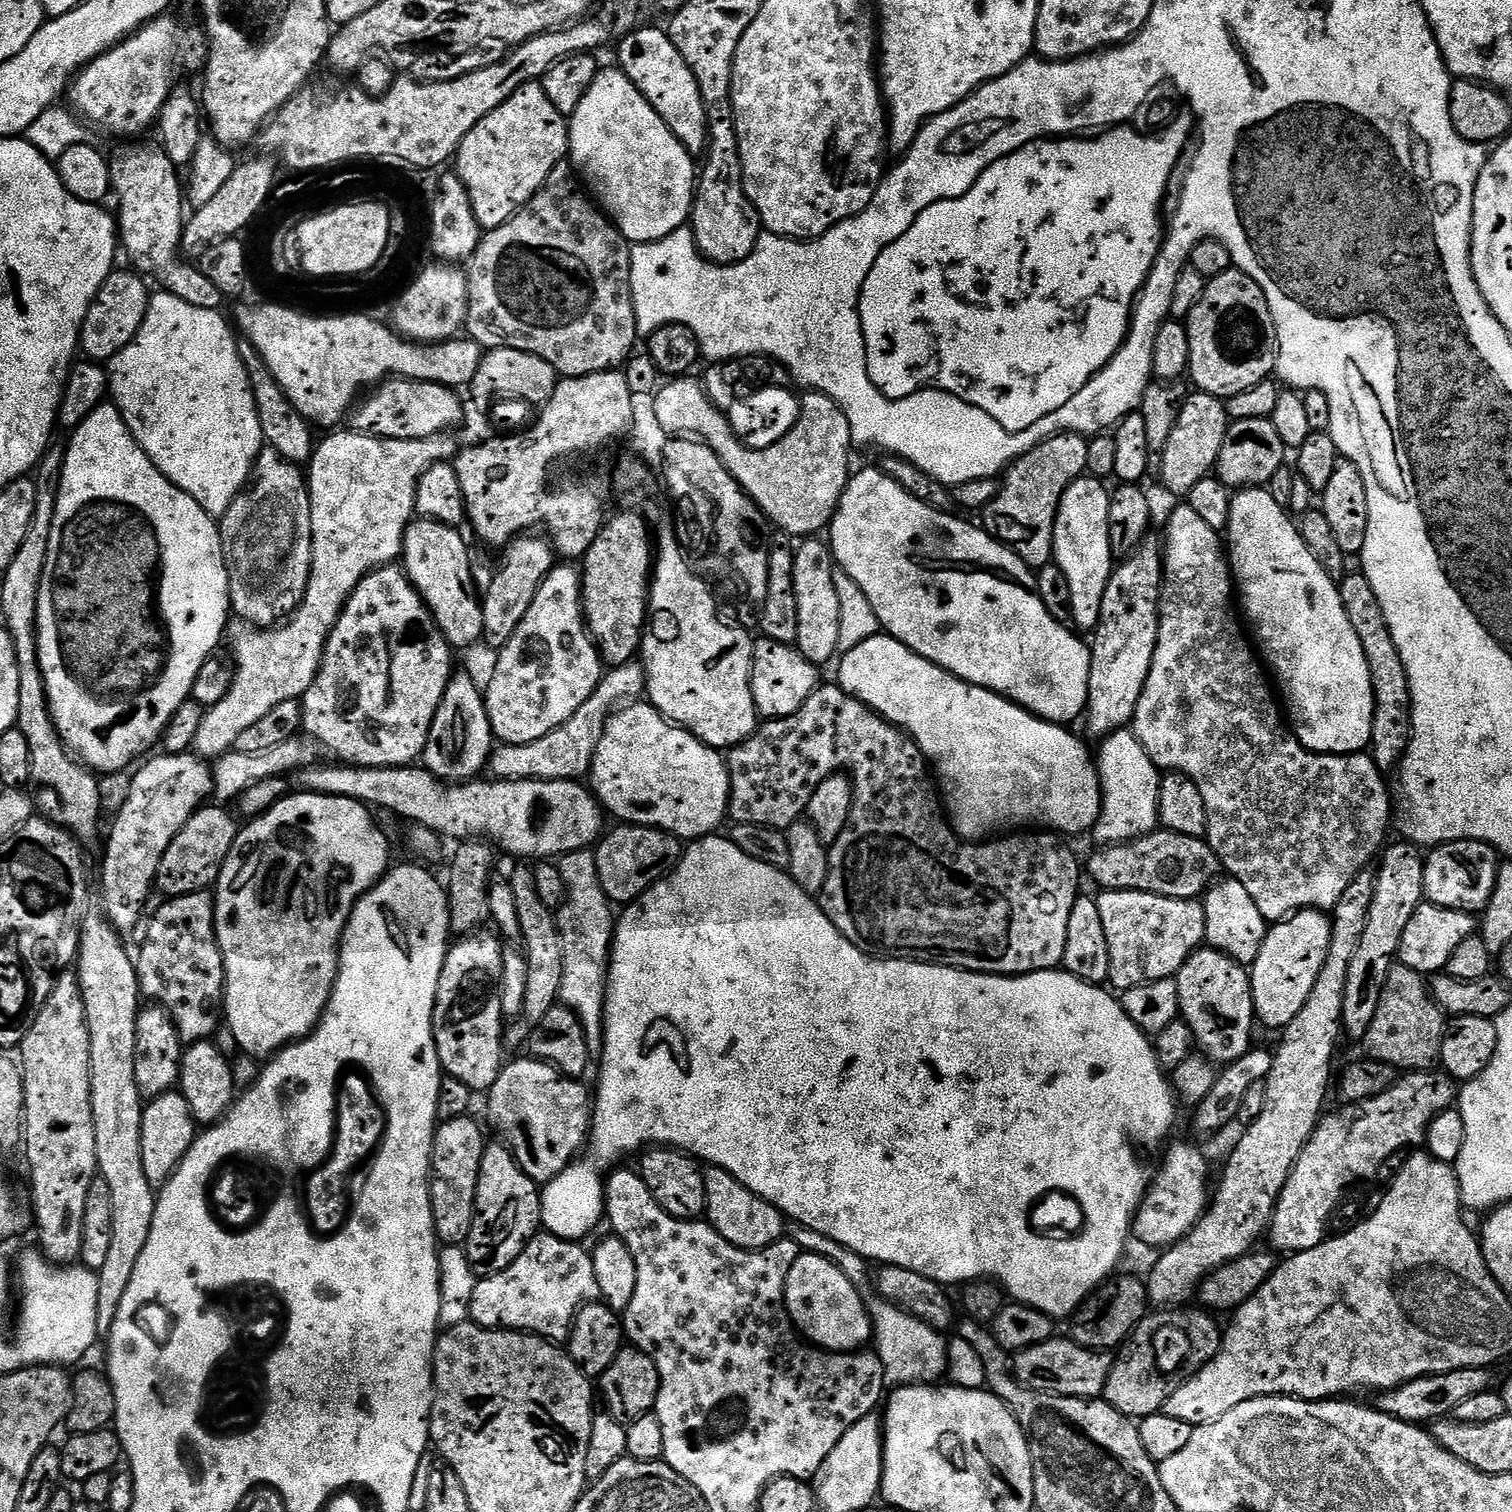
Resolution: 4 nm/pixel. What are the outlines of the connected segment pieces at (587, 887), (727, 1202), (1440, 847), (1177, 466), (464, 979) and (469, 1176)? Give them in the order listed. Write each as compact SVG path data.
M595 851L567 852L559 857L558 867L568 887L568 898L555 913L564 955L560 1000L580 1017L588 1039L588 1055L596 1058L604 1051L604 990L614 939L614 908L602 890Z
M715 1166L703 1169L704 1174L704 1216L708 1225L726 1242L738 1248L765 1248L774 1242L785 1239L786 1217L770 1202L754 1194L738 1178L726 1170Z
M1455 840L1449 844L1438 844L1427 853L1424 860L1424 900L1450 910L1459 912L1483 913L1490 902L1490 894L1494 894L1498 853L1491 844L1484 840Z
M1193 391L1184 401L1178 422L1174 422L1174 430L1170 430L1170 438L1163 452L1159 453L1161 482L1170 491L1180 494L1186 494L1197 482L1202 482L1202 478L1215 469L1229 423L1228 411L1224 409L1221 397Z
M477 930L457 940L460 941L449 947L438 978L432 1037L441 1069L458 1078L473 1094L484 1094L494 1086L506 1060L504 1044L500 1041L500 1023L506 1020L500 997L506 948L501 937L492 930Z
M471 1115L445 1120L437 1127L432 1143L432 1217L436 1227L436 1239L444 1246L464 1246L472 1229L472 1216L476 1213L478 1174L482 1166L482 1154L486 1137Z

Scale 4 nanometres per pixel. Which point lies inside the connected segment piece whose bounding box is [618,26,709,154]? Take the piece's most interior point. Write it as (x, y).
(648, 57)

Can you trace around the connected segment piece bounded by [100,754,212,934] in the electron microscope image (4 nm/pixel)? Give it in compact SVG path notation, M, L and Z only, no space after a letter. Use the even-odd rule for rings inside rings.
M159 754L153 760L145 759L137 772L131 773L130 795L115 813L112 833L108 836L108 853L104 856L104 877L100 884L104 887L104 912L109 924L121 934L127 934L140 920L140 911L145 911L150 893L156 881L156 871L162 862L162 854L174 842L174 838L190 822L190 818L199 812L202 801L212 792L212 772L203 759L195 754Z

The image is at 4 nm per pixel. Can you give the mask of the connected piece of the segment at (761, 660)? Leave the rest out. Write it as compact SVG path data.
M763 638L757 639L752 646L752 693L754 694L757 713L770 720L777 720L780 716L794 714L821 683L822 677L816 672L819 672L817 665L808 661L793 645Z

